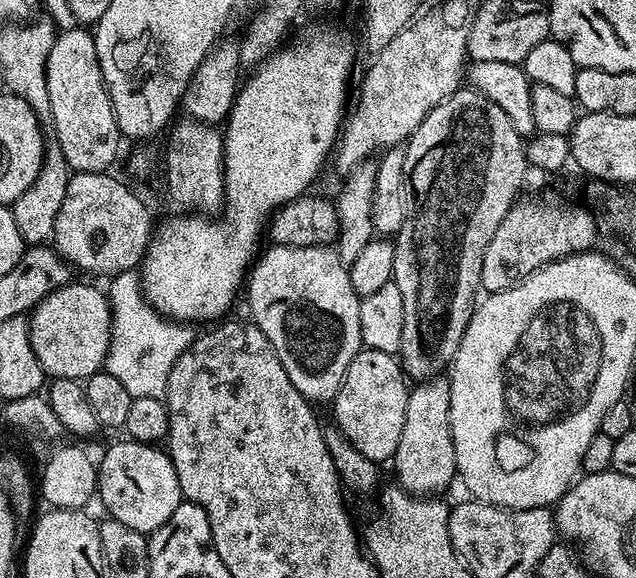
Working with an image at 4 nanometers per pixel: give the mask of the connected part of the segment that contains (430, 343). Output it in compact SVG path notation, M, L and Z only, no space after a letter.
M461 88L455 90L438 108L418 124L418 128L409 136L404 146L404 195L406 196L406 220L402 220L402 228L394 235L394 268L392 269L392 281L395 282L398 292L402 292L402 344L398 355L402 363L402 369L413 383L427 382L429 378L441 377L449 369L450 363L458 352L458 344L462 344L462 336L466 332L466 324L472 319L472 311L477 305L476 290L481 289L480 277L482 276L482 259L486 257L486 244L494 232L498 232L498 224L506 220L506 212L521 197L520 189L524 186L524 177L530 174L528 156L526 153L525 139L510 124L506 112L494 104L486 96L482 96L474 89Z

